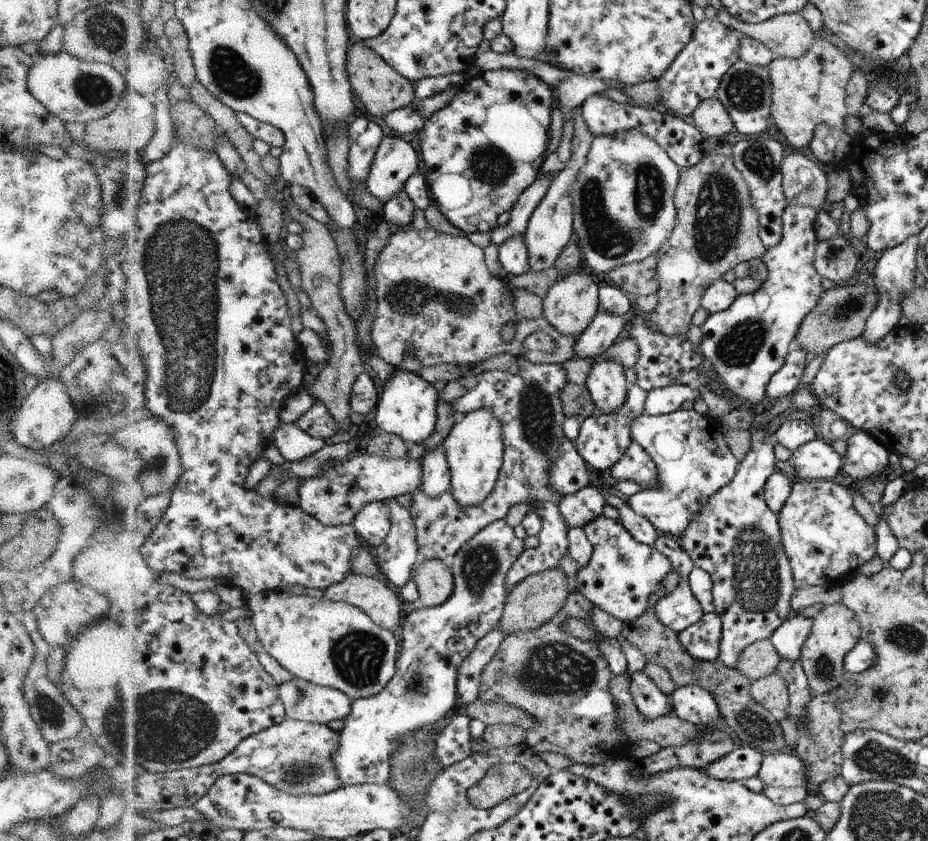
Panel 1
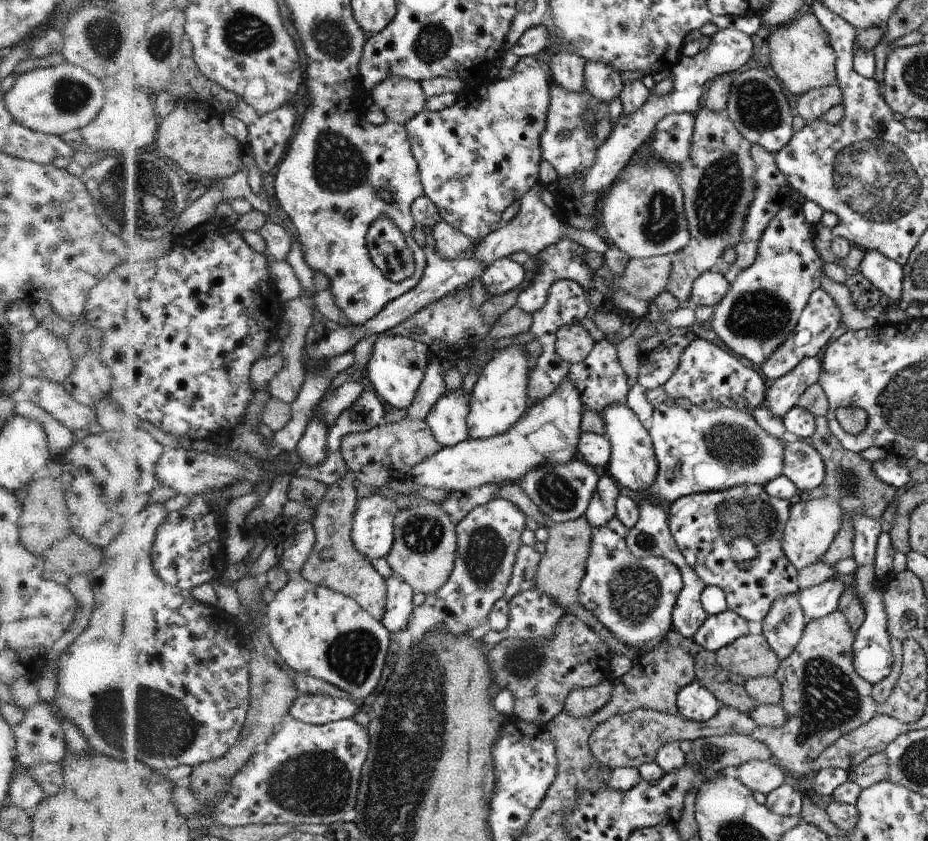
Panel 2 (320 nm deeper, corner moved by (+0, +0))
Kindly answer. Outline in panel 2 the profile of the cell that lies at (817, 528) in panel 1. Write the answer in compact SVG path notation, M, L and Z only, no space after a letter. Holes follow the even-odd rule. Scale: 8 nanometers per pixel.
M826 496L809 502L795 499L781 540L785 557L797 570L822 559L842 524L844 524L844 507L836 500Z

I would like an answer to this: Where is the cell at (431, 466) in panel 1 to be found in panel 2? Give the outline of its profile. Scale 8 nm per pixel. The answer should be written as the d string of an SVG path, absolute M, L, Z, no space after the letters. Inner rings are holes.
M457 388L453 391L446 390L430 409L425 421L442 446L449 447L469 437L467 416L470 405L467 394L462 388Z

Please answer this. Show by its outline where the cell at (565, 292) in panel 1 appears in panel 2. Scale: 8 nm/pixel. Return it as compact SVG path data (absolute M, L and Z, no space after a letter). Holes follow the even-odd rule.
M581 323L564 325L557 330L556 351L570 366L585 361L595 344Z

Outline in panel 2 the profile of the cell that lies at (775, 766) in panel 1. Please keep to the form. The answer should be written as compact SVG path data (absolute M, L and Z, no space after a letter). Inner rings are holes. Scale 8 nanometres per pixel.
M748 761L732 771L736 778L754 793L770 794L782 783L789 781L789 777L780 770L778 764L768 761Z

